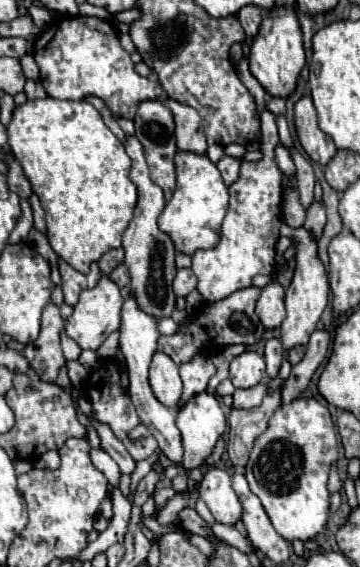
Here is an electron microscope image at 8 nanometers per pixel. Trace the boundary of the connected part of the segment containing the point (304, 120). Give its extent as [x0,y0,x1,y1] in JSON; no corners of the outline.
[295,95,337,165]

